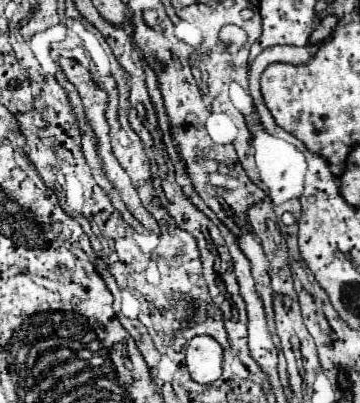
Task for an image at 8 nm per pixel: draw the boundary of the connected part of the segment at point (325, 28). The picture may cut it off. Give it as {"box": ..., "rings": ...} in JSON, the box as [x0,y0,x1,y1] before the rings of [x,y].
{"box":[309,16,337,44],"rings":[[[325,16],[323,20],[321,20],[321,24],[319,24],[319,28],[311,34],[311,38],[309,38],[309,42],[311,44],[319,44],[319,42],[323,42],[323,40],[327,40],[329,36],[331,36],[331,32],[333,32],[333,28],[337,26],[337,18],[335,16]]]}

